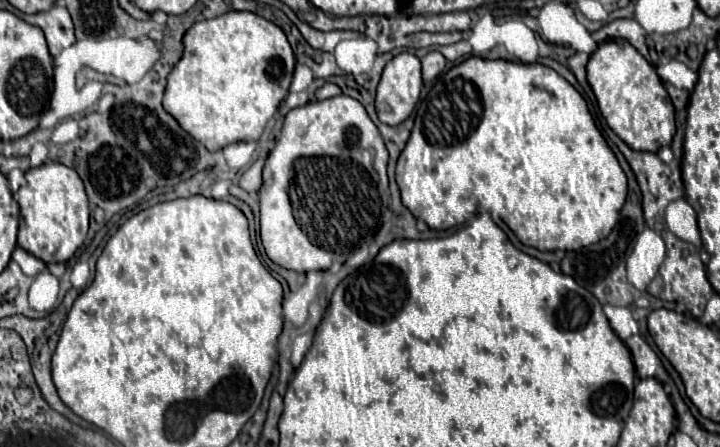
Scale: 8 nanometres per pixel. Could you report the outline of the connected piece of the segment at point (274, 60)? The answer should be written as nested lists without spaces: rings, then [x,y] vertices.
[[[227,12],[215,20],[197,22],[185,34],[183,44],[183,58],[169,74],[165,90],[165,108],[169,114],[173,114],[173,118],[177,118],[177,122],[181,122],[181,126],[211,152],[221,150],[231,142],[259,140],[265,124],[287,96],[295,70],[295,56],[283,30],[253,12]]]

